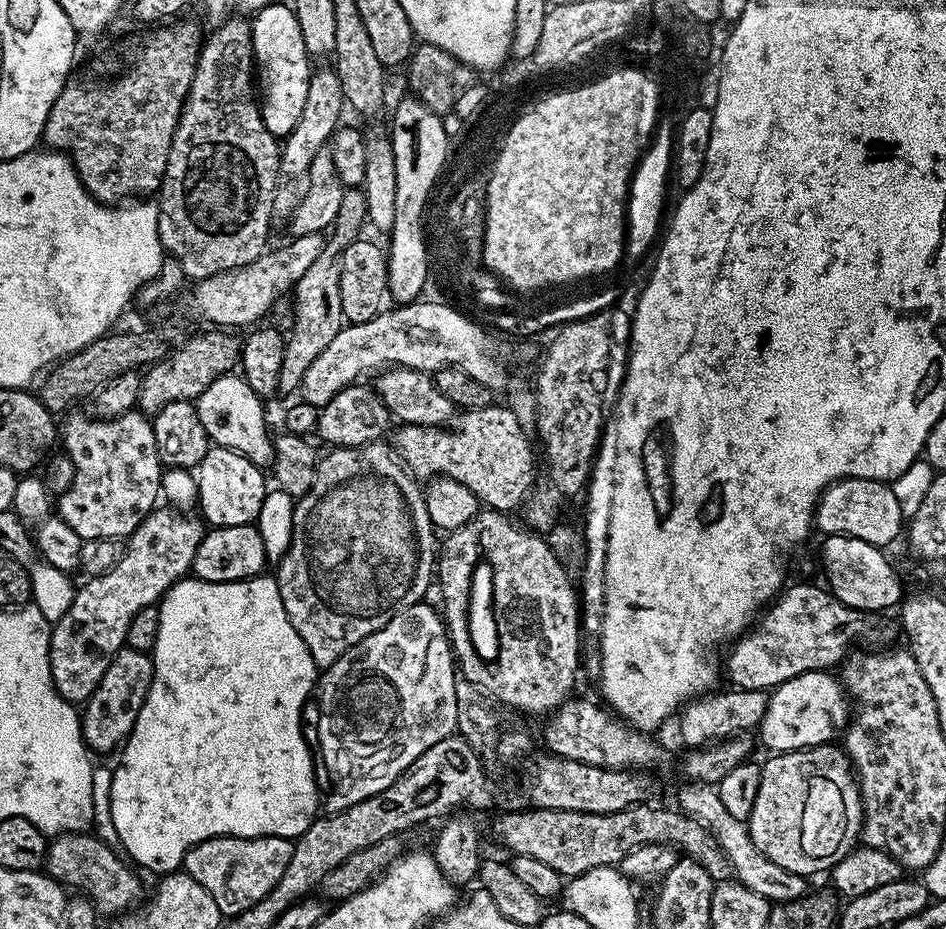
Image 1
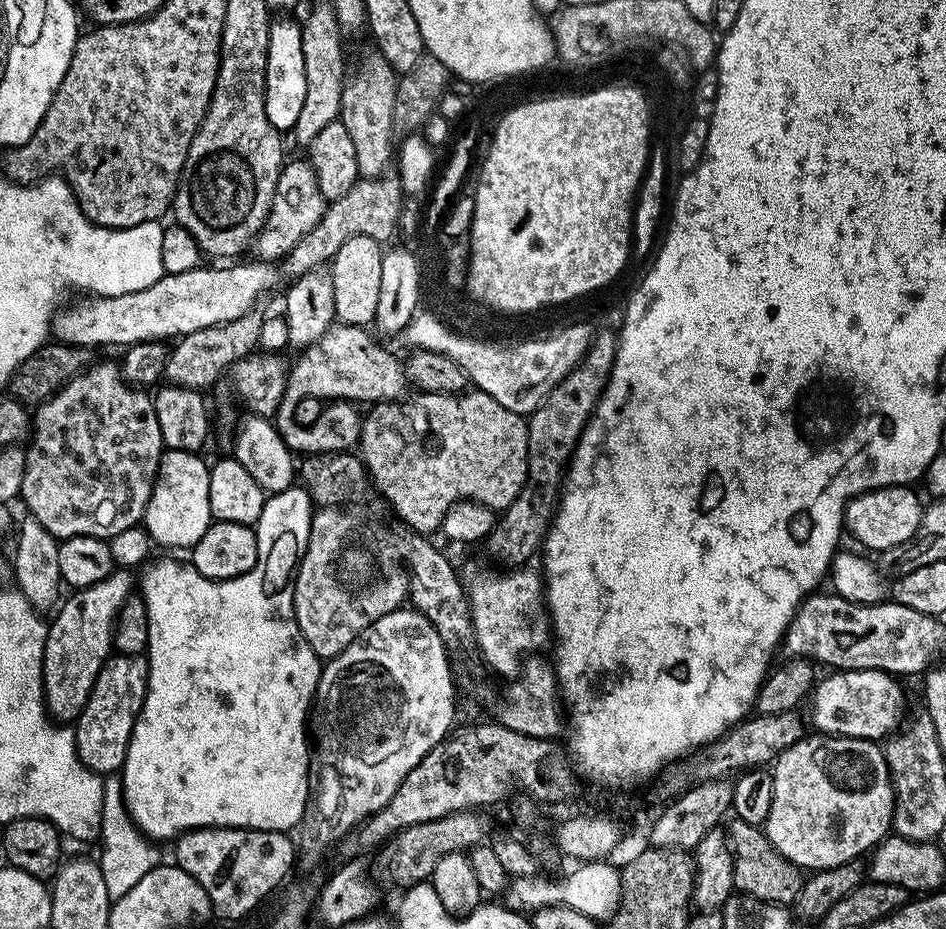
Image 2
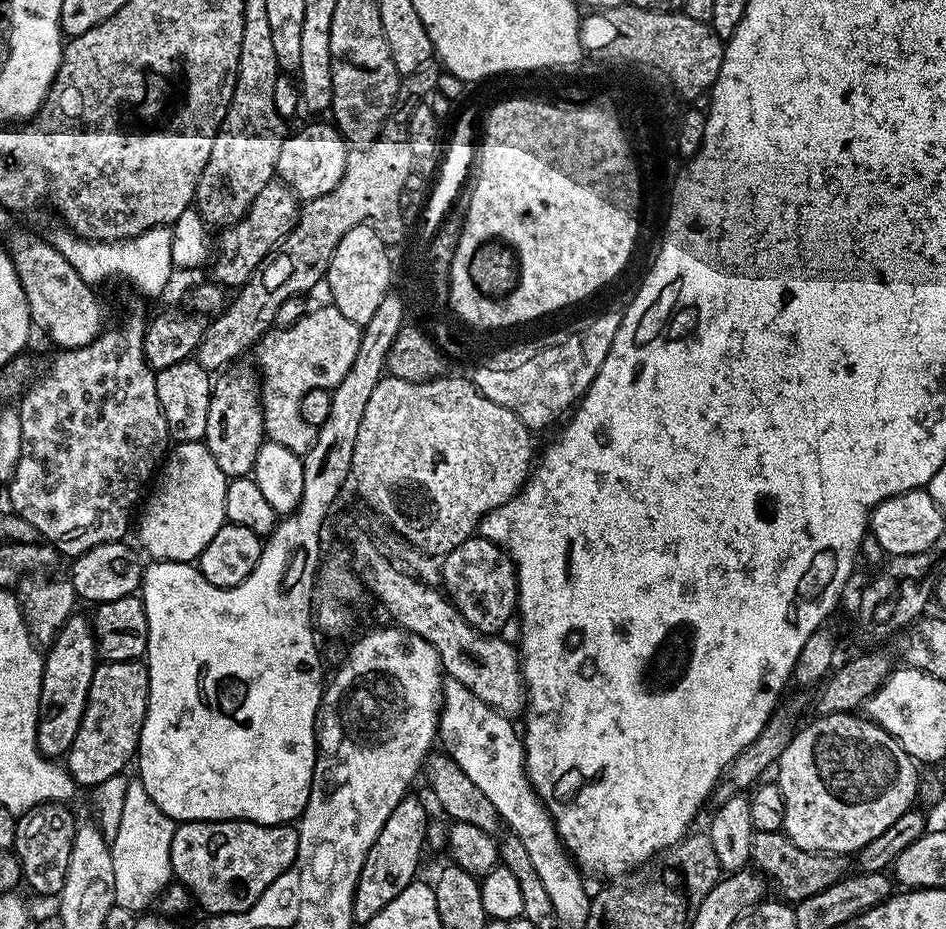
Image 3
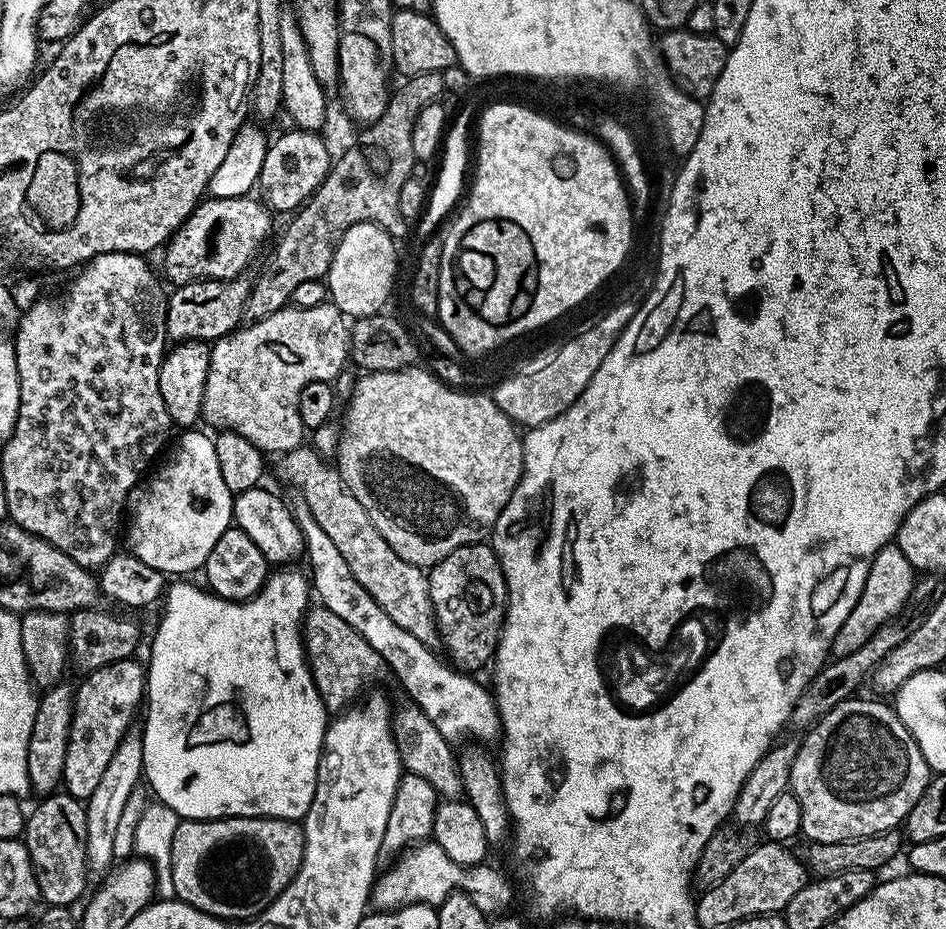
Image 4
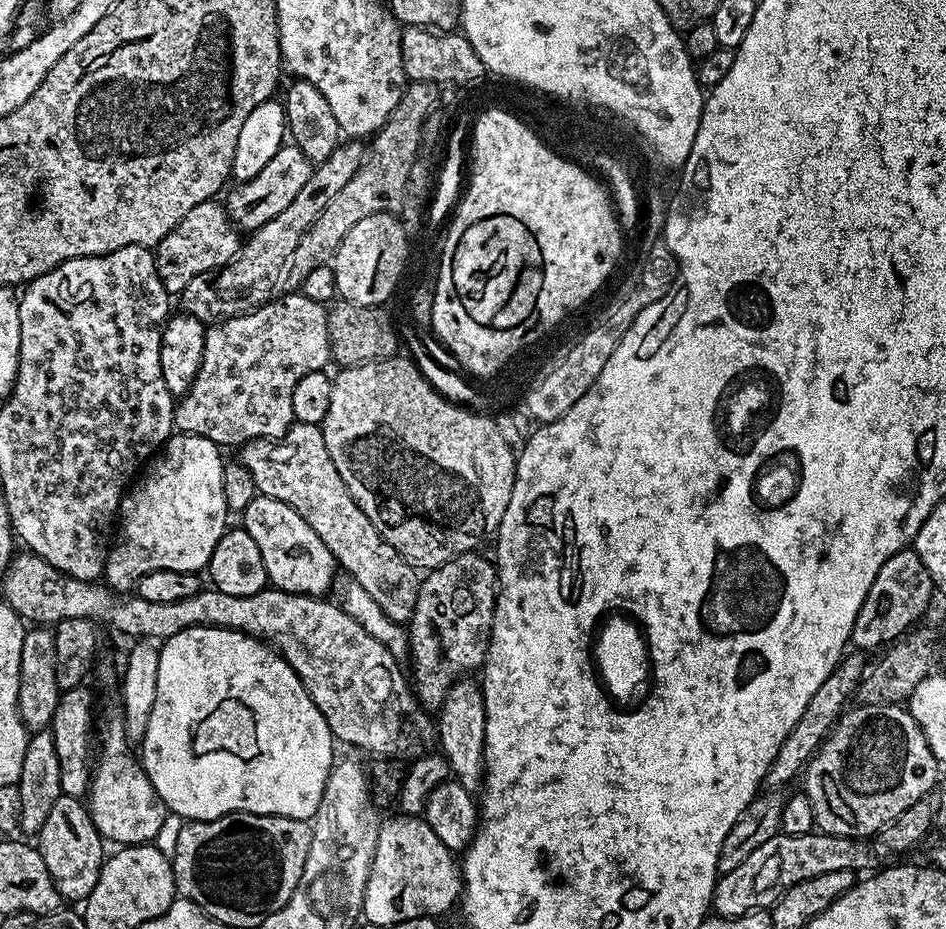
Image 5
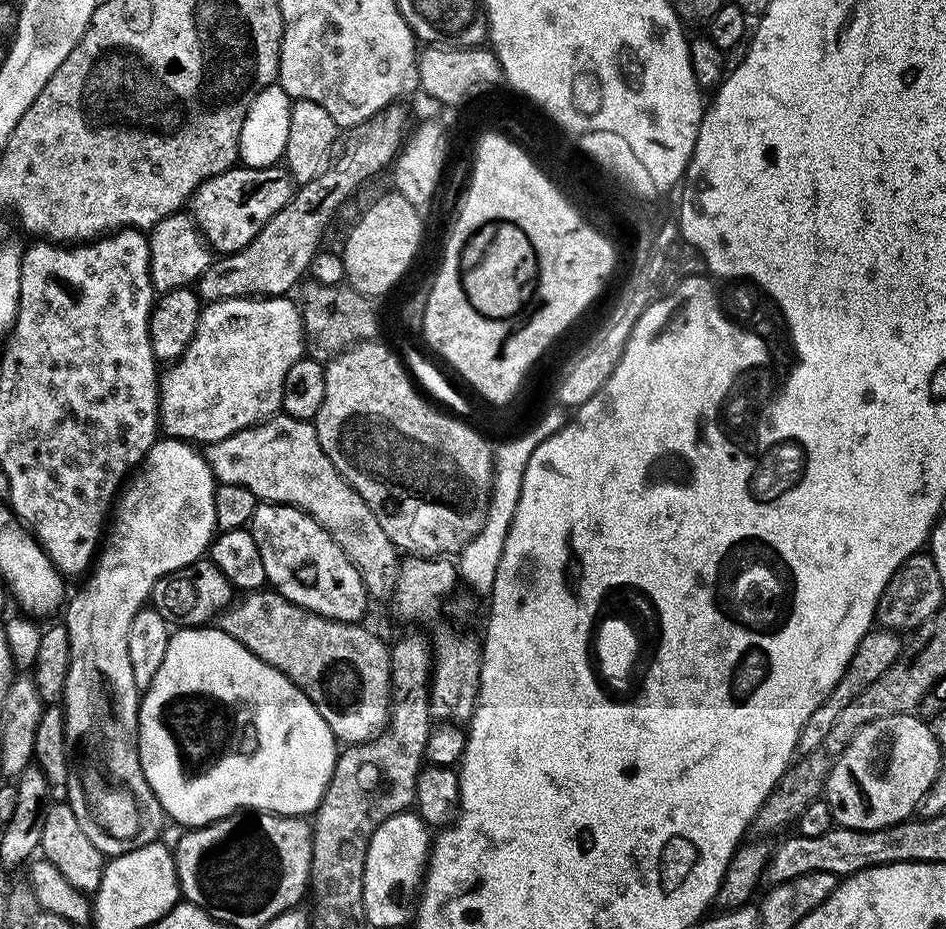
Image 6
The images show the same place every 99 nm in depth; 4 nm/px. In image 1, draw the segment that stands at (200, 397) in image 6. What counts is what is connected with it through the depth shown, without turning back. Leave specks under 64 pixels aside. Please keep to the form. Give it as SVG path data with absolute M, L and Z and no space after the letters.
M392 366L376 377L376 388L384 403L372 389L361 384L348 385L320 409L315 431L317 437L334 448L359 448L373 443L383 437L381 434L388 422L386 407L404 424L444 426L452 415L457 415L456 405L446 398L446 394L442 394L442 390L438 390L435 379L427 371Z

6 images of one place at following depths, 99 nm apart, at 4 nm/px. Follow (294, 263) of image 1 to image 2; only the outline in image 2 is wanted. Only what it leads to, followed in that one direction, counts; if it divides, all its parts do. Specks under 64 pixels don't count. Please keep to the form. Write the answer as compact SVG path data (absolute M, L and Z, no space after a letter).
M251 262L252 264L236 264L233 268L206 268L199 266L194 269L186 270L184 273L170 273L160 277L158 282L154 282L154 286L146 286L146 290L134 290L134 294L118 294L117 296L93 296L82 298L80 302L72 305L70 308L65 307L60 313L53 317L52 331L53 337L63 344L72 346L82 346L93 350L104 348L107 344L120 344L119 346L127 346L129 344L141 344L143 340L159 340L161 342L171 341L173 338L181 336L189 336L198 330L206 330L210 326L218 326L226 322L234 322L238 318L242 318L242 314L253 311L257 307L256 299L263 292L268 292L276 284L276 272L278 276L278 268L272 262Z

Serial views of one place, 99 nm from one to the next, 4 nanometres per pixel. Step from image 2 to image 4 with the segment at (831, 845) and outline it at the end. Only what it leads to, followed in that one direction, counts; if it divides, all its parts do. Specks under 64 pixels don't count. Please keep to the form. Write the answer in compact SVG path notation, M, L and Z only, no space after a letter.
M849 698L844 700L834 710L830 710L821 720L817 720L811 728L803 733L800 740L800 749L794 758L794 766L790 770L790 790L798 798L798 806L802 810L802 826L800 831L803 839L814 843L840 843L843 840L858 840L865 836L878 835L881 832L899 829L903 825L904 819L910 814L914 802L922 798L930 779L930 771L927 762L922 756L918 742L911 736L906 726L899 720L891 703L885 702L880 698L872 700L860 700L861 698Z

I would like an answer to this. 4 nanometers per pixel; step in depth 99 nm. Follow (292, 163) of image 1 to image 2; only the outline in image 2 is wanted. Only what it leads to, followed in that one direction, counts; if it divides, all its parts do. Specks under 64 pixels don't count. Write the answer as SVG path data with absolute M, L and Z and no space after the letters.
M331 3L316 4L308 12L308 17L302 20L300 29L302 34L302 63L306 66L306 98L304 99L302 110L298 113L298 122L294 129L294 137L301 146L311 144L314 138L318 138L318 133L326 130L330 122L338 119L340 114L340 103L342 102L342 90L346 79L346 68L344 72L344 45L346 40L340 35L338 18Z

